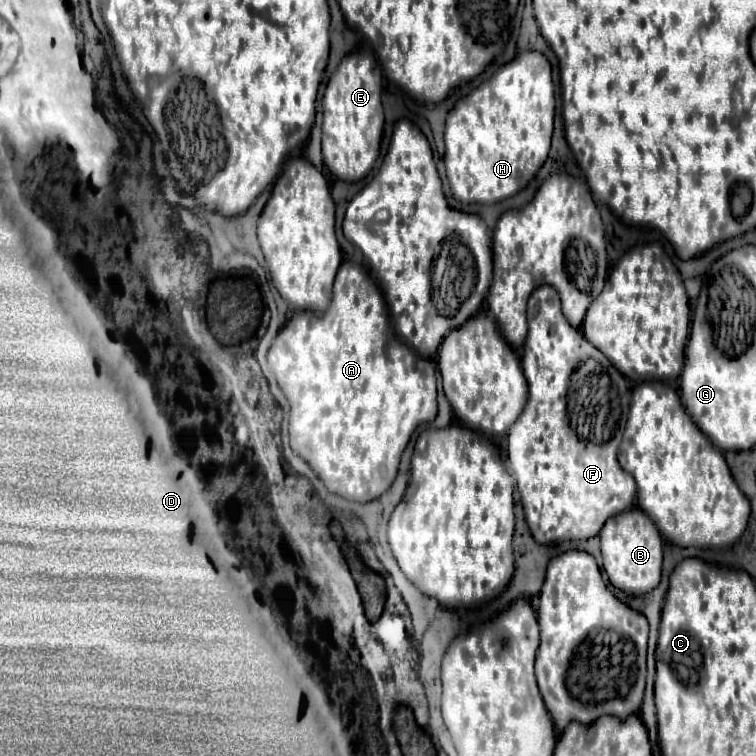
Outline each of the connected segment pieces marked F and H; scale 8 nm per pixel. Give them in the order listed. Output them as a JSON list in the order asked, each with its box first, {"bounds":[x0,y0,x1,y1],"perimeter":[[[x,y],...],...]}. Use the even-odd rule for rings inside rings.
[{"bounds":[507,286,637,544],"perimeter":[[[541,286],[531,294],[527,322],[529,334],[525,340],[521,364],[529,390],[521,416],[507,432],[509,472],[515,478],[525,520],[537,544],[587,540],[597,536],[601,526],[613,514],[621,514],[623,510],[627,510],[633,504],[637,492],[633,476],[627,474],[617,462],[617,448],[621,444],[619,438],[625,430],[631,392],[623,374],[615,370],[611,362],[579,334],[579,330],[569,326],[565,316],[561,314],[561,302],[555,288]]]},{"bounds":[444,52,555,204],"perimeter":[[[539,52],[517,54],[513,62],[501,66],[487,82],[475,88],[467,98],[459,100],[455,108],[447,114],[444,130],[445,168],[453,198],[463,204],[495,204],[523,190],[547,160],[553,134],[553,114],[555,98],[551,66],[547,58]]]}]

